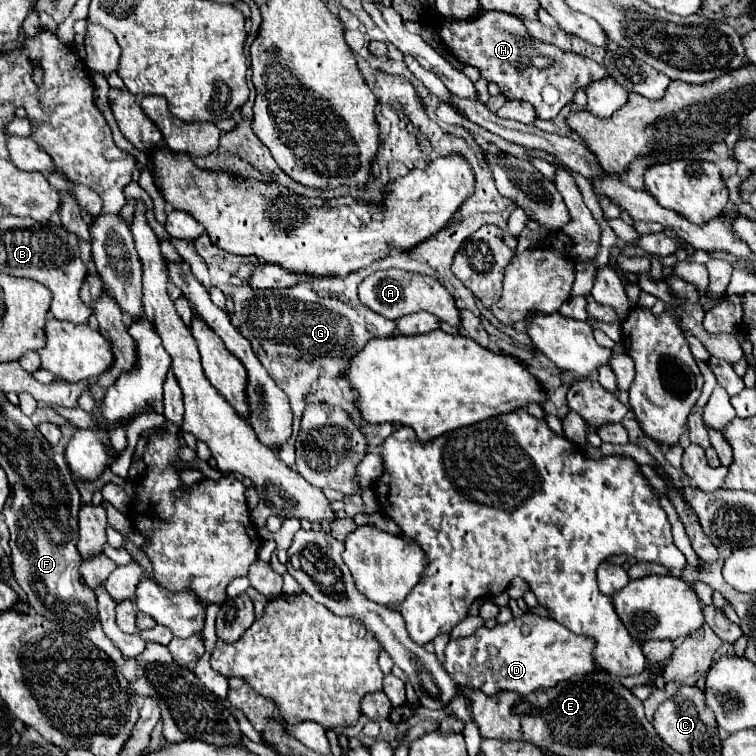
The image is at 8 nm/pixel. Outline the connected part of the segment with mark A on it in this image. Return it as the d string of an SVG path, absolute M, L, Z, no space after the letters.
M399 269L375 271L373 275L369 275L361 283L359 299L361 299L363 305L367 305L375 313L379 313L379 315L383 315L383 317L387 317L391 321L397 319L397 317L403 317L403 315L417 313L417 311L427 311L427 313L439 317L439 321L445 321L451 327L461 329L461 315L459 315L459 309L455 305L455 297L449 293L447 287L443 287L433 277L407 273L407 271L399 271Z

